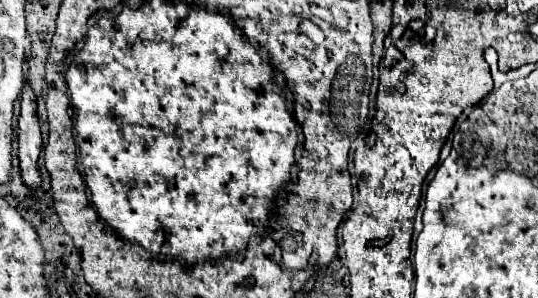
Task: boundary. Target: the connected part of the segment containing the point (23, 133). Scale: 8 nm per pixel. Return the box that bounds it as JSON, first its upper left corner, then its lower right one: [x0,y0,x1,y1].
[18,82,42,190]

